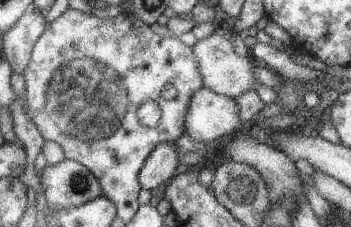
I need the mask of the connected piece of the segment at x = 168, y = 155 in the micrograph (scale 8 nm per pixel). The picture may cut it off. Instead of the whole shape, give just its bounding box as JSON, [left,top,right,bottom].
[137,141,180,191]

